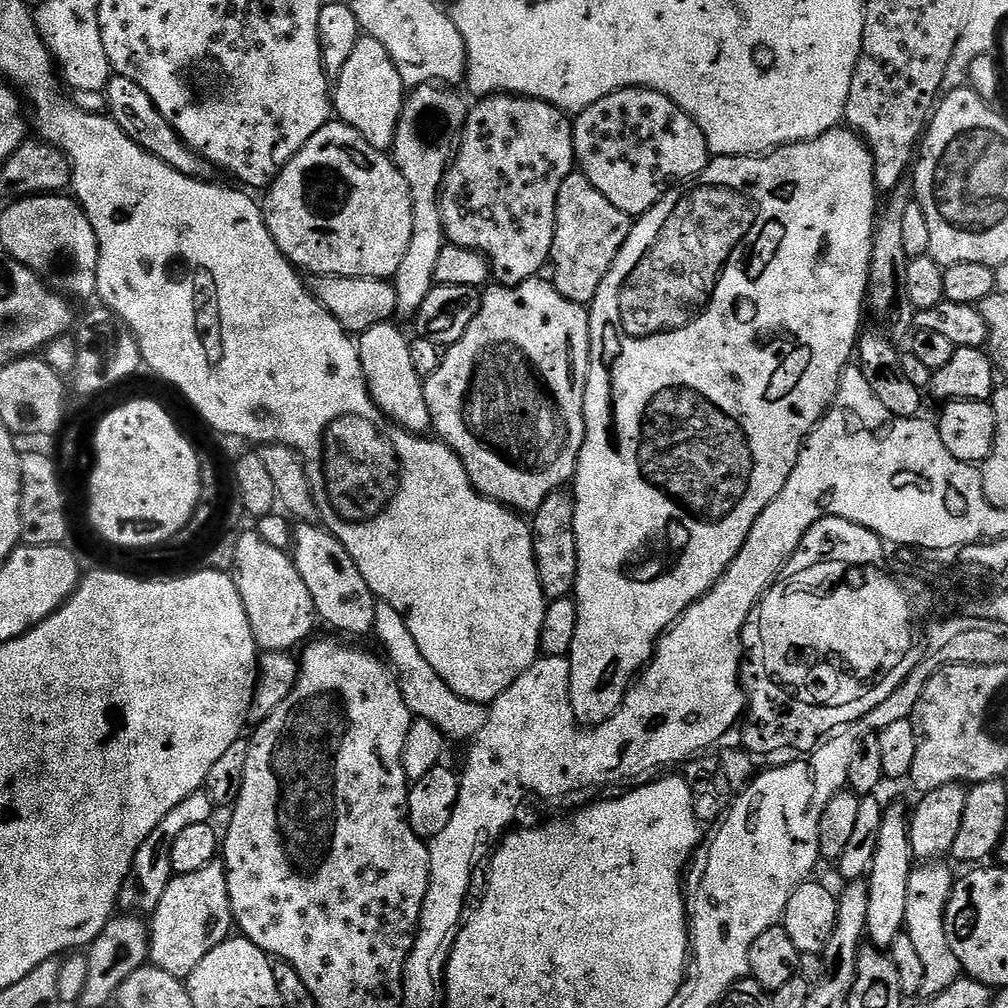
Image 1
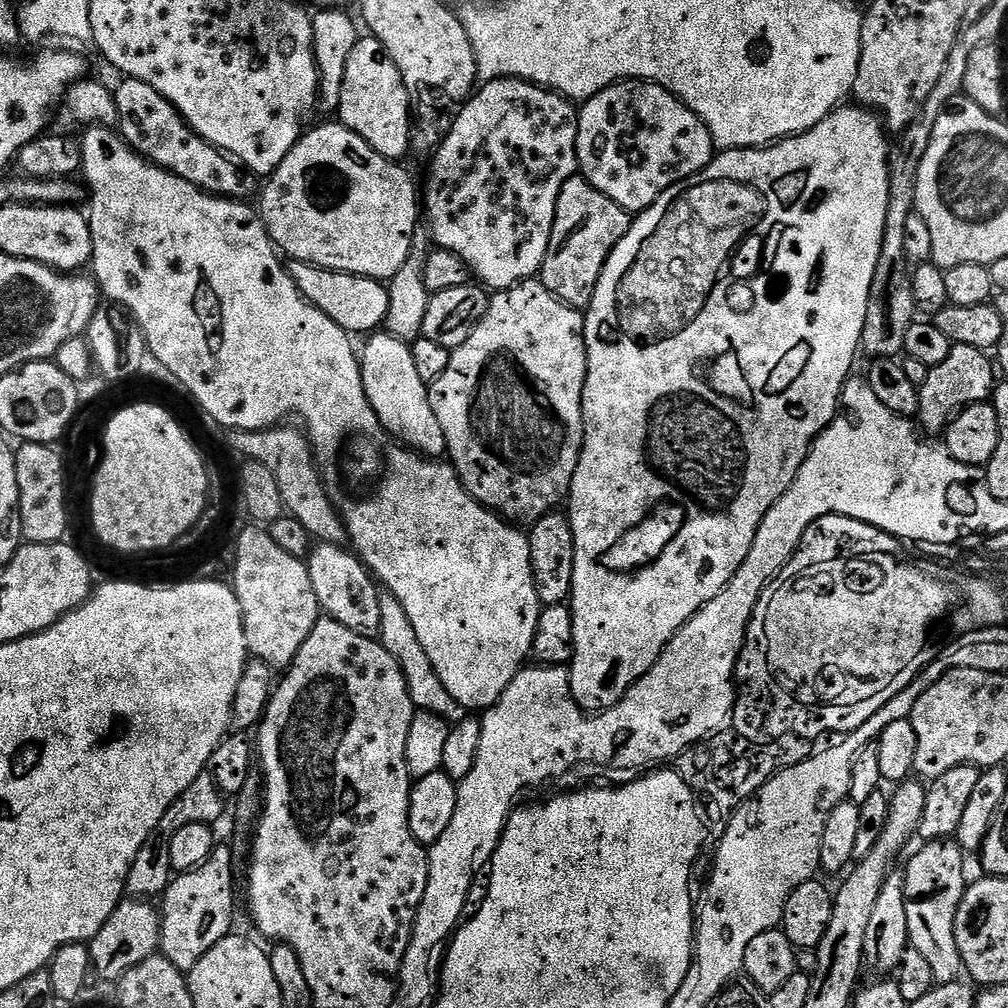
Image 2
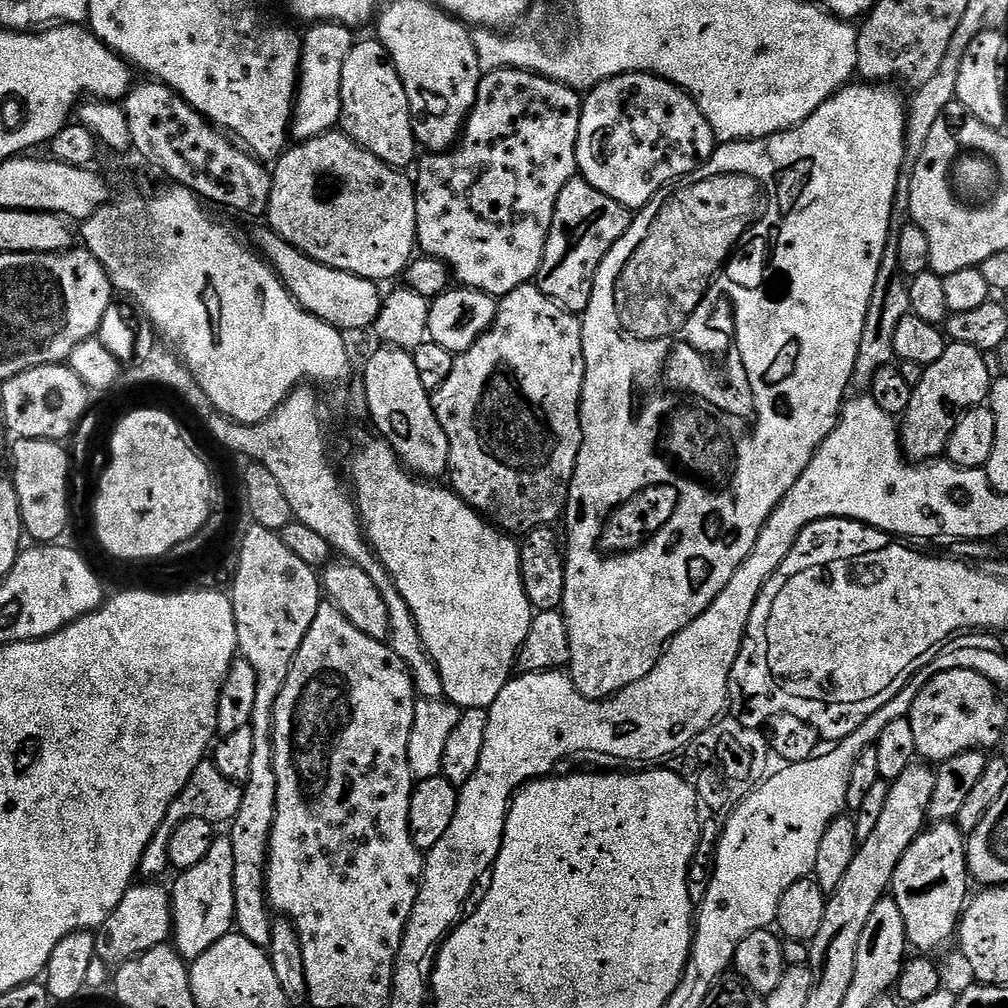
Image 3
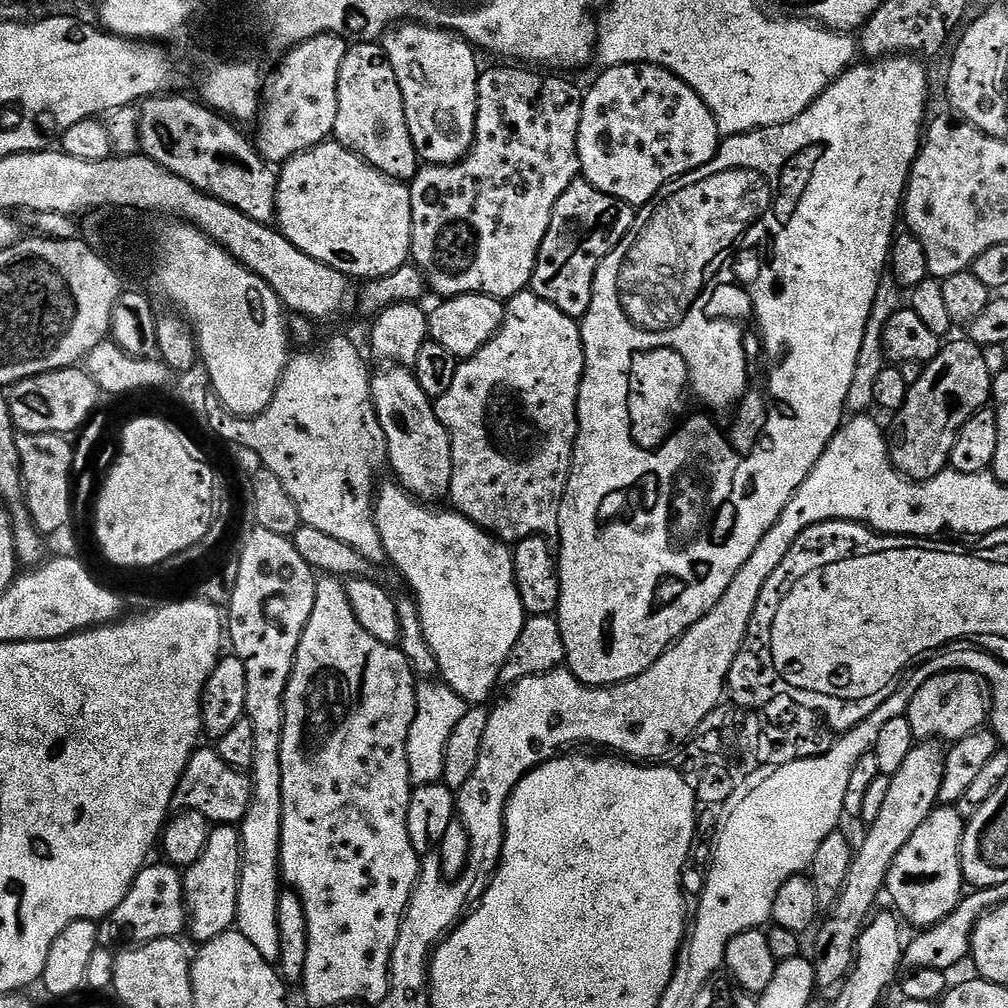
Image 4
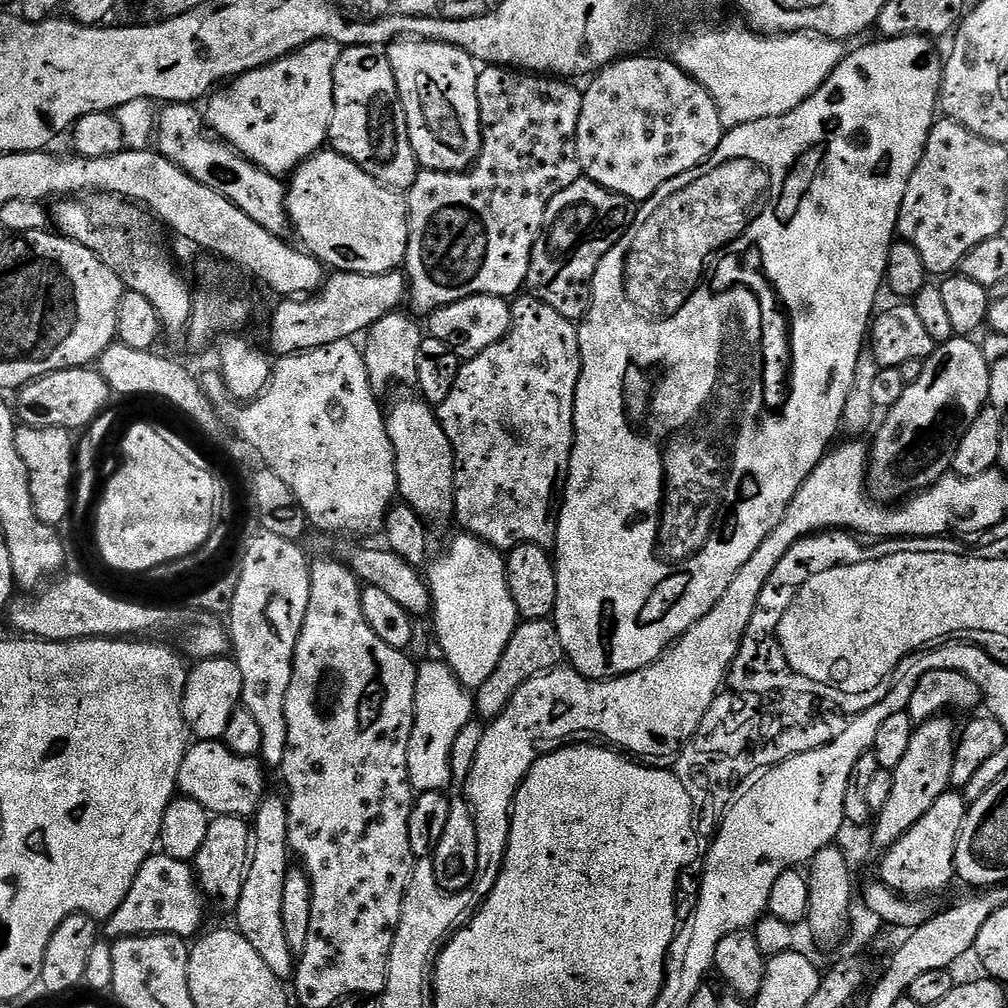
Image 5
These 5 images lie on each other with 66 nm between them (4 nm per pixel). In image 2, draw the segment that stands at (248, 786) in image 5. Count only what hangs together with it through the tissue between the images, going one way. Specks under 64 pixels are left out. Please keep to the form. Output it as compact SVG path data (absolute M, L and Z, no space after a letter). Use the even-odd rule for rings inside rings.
M211 774L194 778L194 782L190 782L190 787L182 790L180 797L172 803L170 810L166 810L166 814L162 814L162 822L158 822L158 826L152 831L150 838L146 838L142 850L138 850L138 858L134 858L134 862L130 866L127 895L132 898L163 897L164 891L168 889L168 885L174 879L170 866L170 842L174 838L174 834L178 834L178 830L182 830L182 826L191 824L215 825L215 820L224 812L224 803L226 803L226 797L218 790Z

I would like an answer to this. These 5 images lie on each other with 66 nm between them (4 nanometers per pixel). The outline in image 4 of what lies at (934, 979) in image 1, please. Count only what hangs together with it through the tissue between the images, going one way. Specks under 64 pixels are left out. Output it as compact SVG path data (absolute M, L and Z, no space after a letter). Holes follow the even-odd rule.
M937 806L926 822L914 830L910 842L898 850L898 858L894 858L890 866L886 896L892 899L891 907L907 923L909 920L913 924L913 929L925 930L933 924L941 924L961 902L966 888L960 857L965 823L965 817L956 807Z

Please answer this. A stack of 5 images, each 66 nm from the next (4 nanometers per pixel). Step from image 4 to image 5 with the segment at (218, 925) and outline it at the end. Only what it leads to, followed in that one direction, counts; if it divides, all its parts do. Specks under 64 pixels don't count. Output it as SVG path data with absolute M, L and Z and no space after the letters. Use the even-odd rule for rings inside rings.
M216 816L209 819L206 842L202 842L202 850L198 850L194 861L200 891L209 901L216 900L218 907L235 910L238 898L242 898L242 886L246 886L248 862L251 858L252 833L247 819L239 816Z

